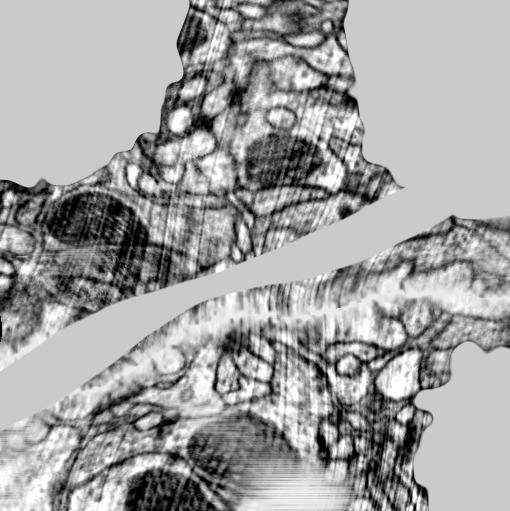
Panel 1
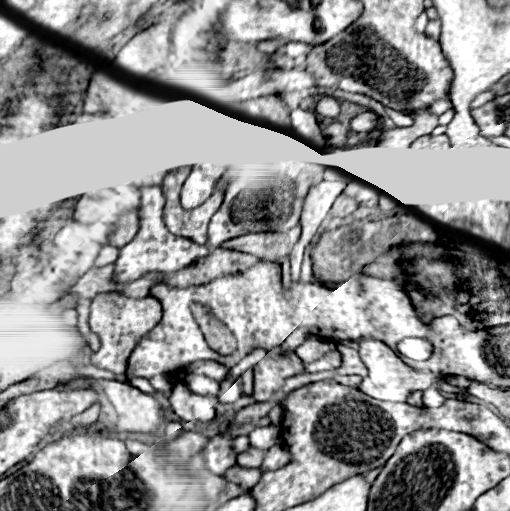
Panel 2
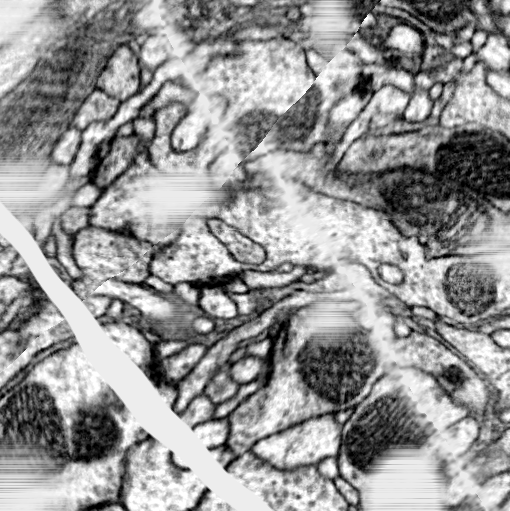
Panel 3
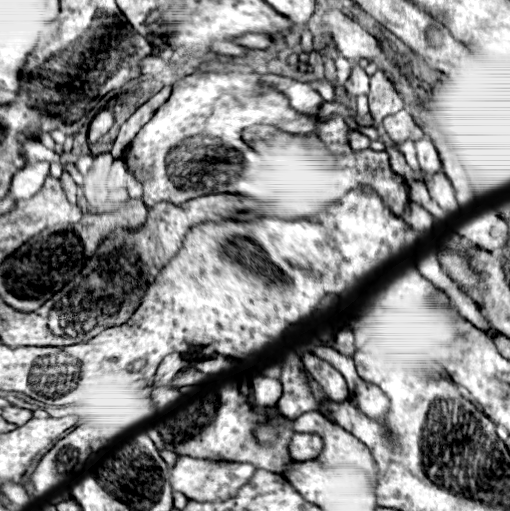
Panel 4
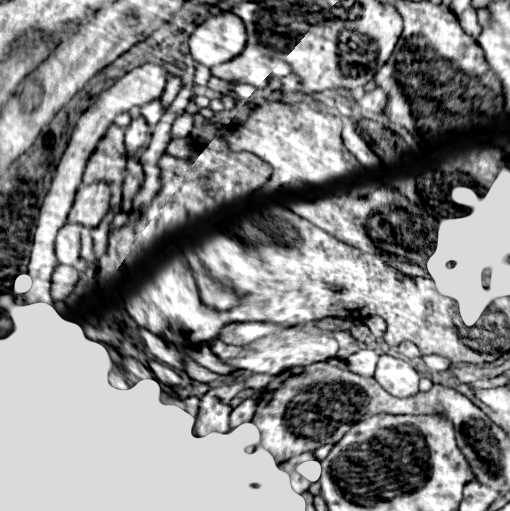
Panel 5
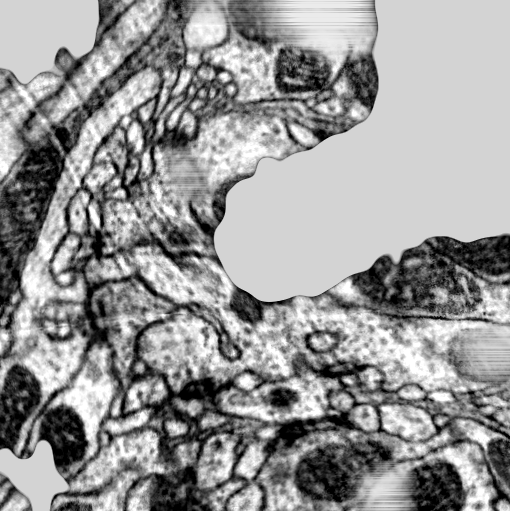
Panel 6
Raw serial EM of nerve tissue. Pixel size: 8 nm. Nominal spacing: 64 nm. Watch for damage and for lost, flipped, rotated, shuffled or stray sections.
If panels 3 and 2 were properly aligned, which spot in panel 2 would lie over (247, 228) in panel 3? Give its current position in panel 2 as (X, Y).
(223, 308)

